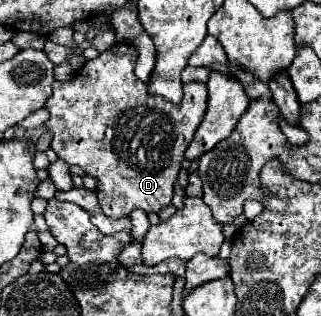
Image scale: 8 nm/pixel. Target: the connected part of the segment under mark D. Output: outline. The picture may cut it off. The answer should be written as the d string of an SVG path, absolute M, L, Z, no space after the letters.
M117 42L97 58L85 62L85 66L73 76L71 82L53 82L53 96L45 104L45 108L51 112L51 118L45 122L45 126L53 132L51 148L67 164L79 164L89 176L99 178L97 196L107 218L127 216L135 208L145 212L159 212L163 206L171 204L183 154L207 110L205 82L185 84L183 100L179 104L165 102L165 98L147 94L147 84L133 74L135 60L135 46Z

